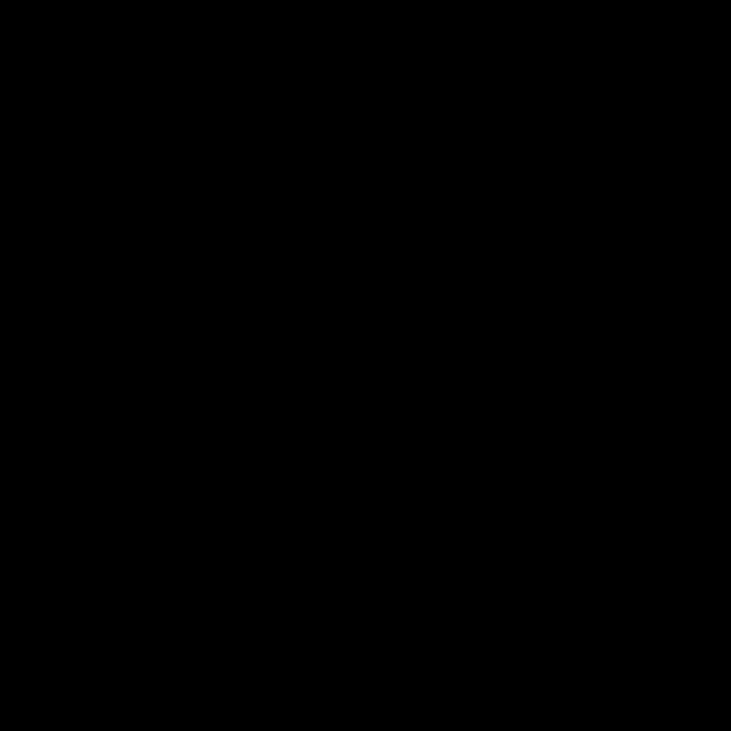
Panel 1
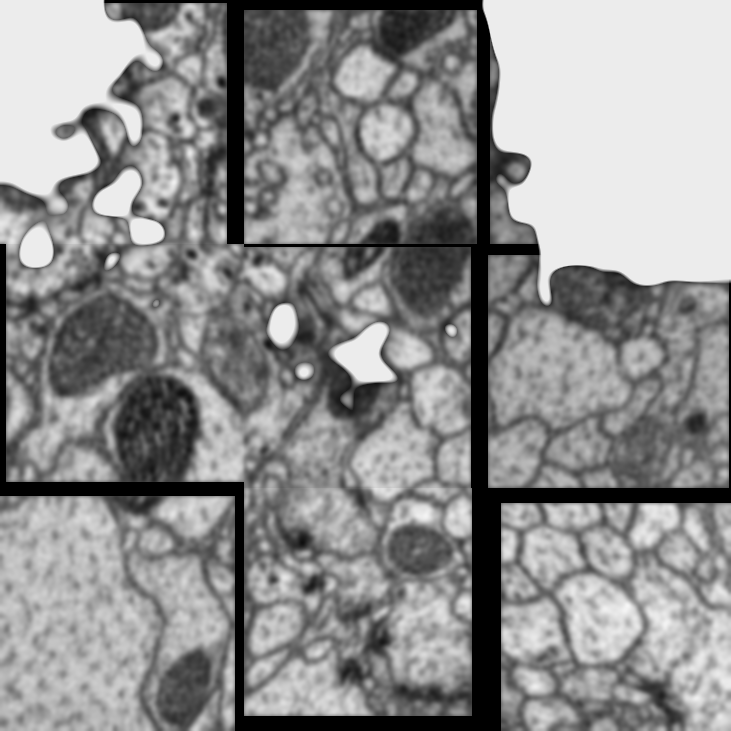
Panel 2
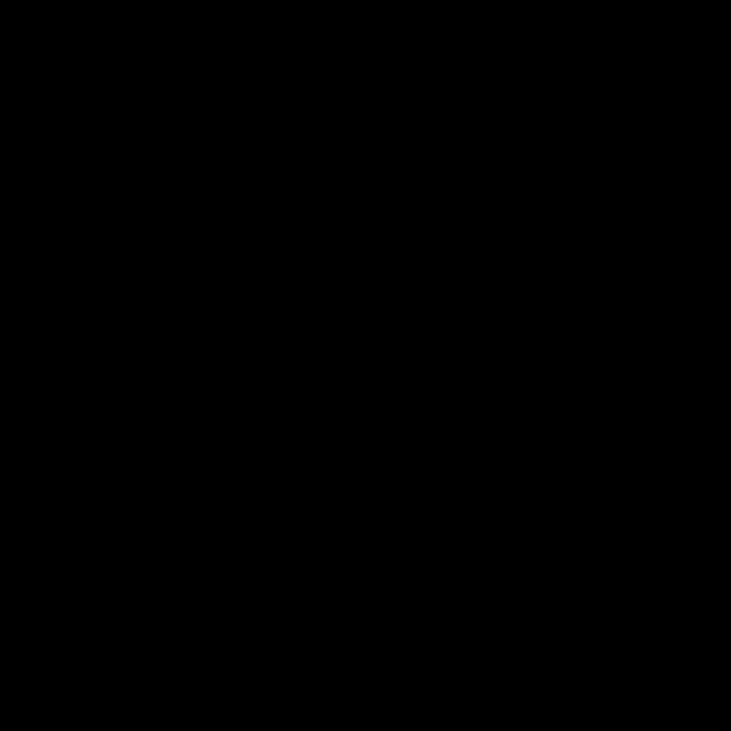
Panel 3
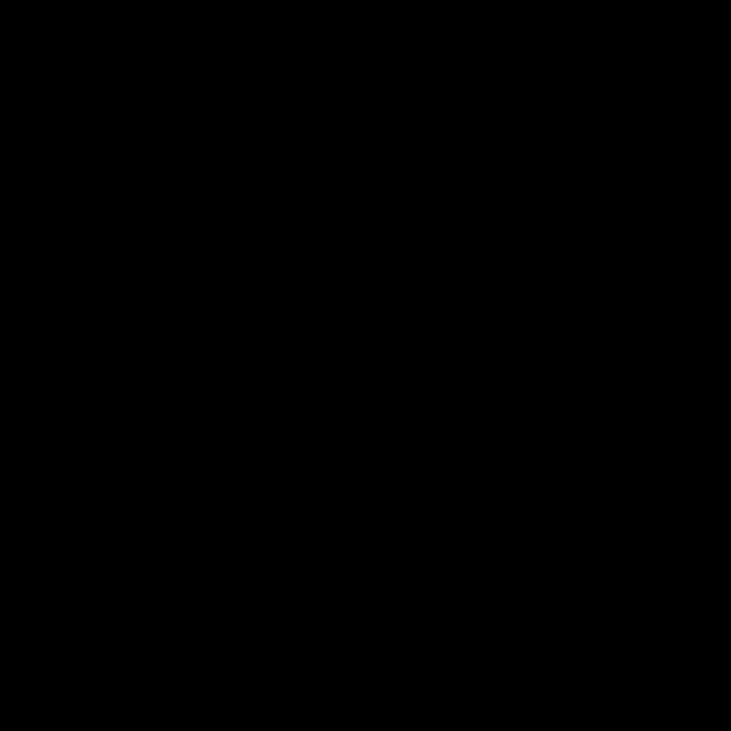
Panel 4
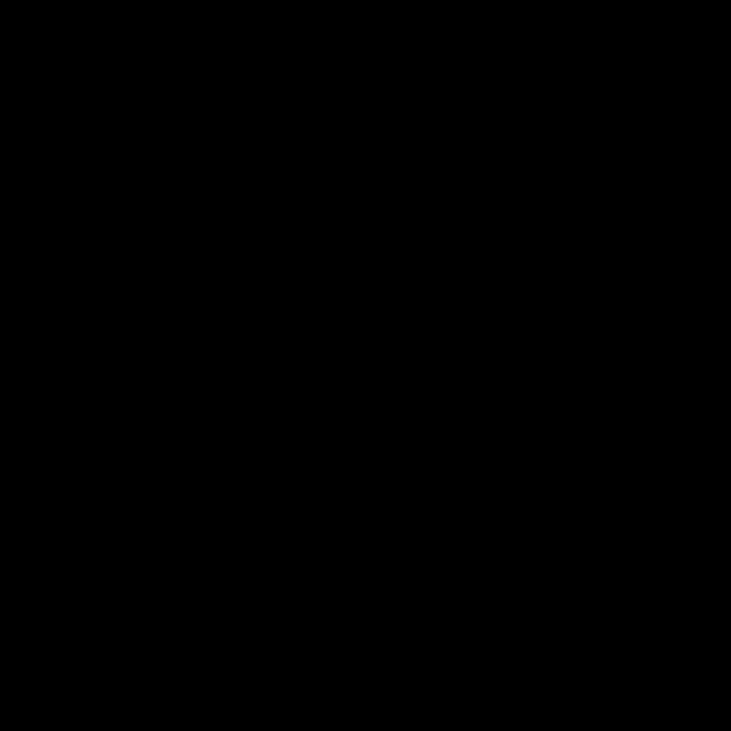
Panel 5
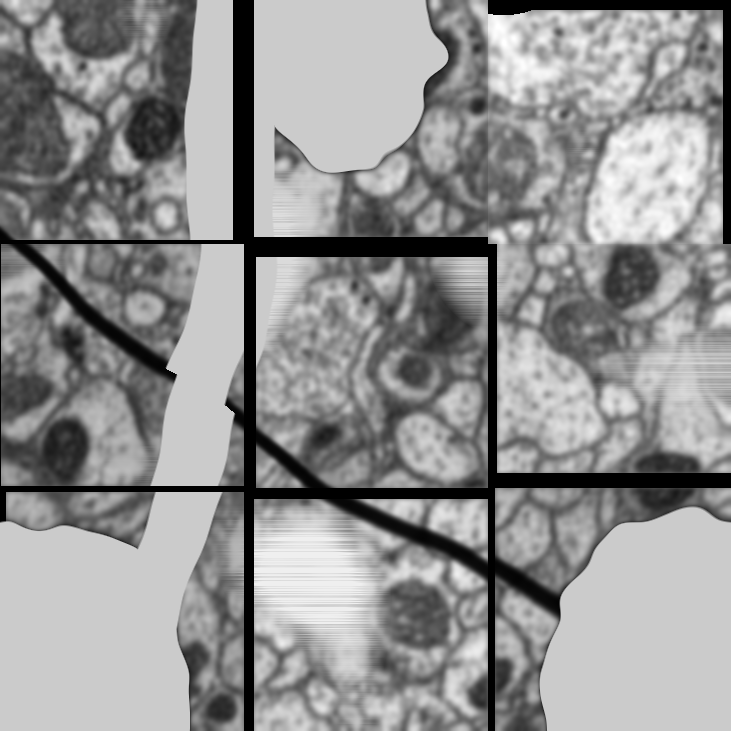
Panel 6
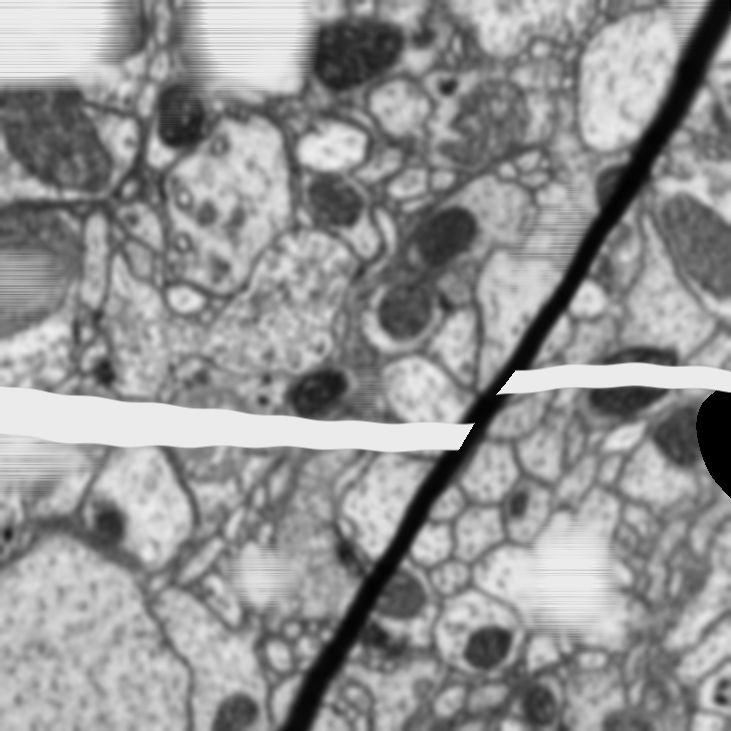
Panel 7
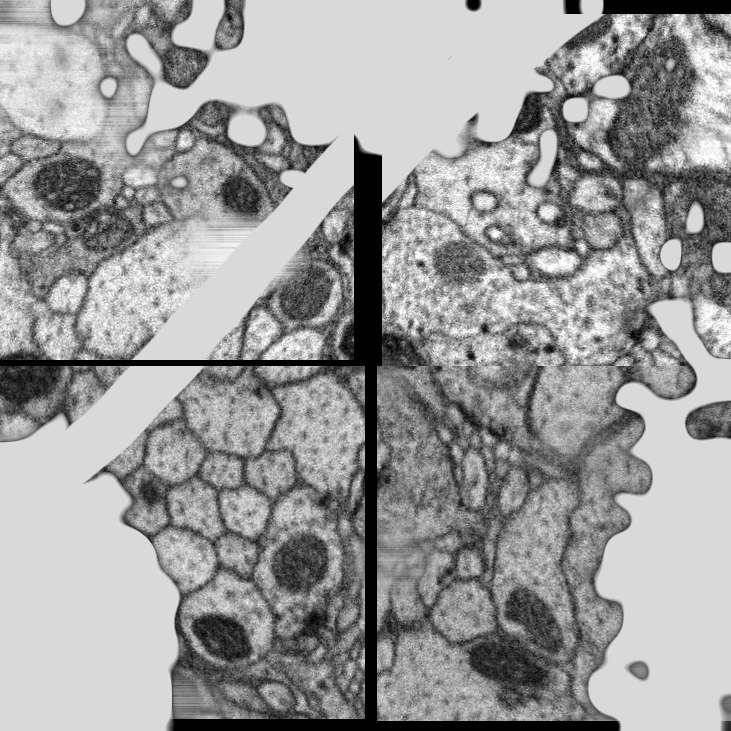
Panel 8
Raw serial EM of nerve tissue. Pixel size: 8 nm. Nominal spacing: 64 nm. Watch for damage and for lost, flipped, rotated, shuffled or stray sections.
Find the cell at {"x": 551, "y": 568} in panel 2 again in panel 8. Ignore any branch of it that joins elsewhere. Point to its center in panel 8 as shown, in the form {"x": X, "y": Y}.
{"x": 195, "y": 506}

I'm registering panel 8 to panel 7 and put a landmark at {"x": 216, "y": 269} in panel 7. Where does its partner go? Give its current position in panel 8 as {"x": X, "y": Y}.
{"x": 502, "y": 233}

